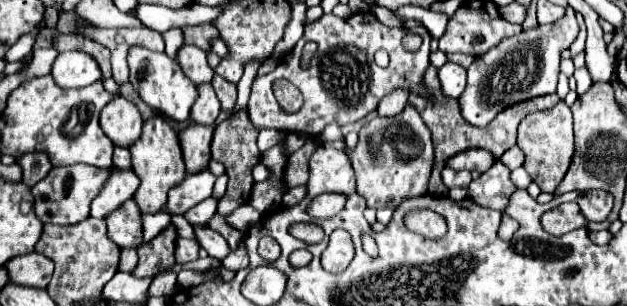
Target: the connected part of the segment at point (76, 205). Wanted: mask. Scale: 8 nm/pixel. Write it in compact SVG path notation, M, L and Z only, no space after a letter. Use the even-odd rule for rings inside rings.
M83 164L51 168L51 172L31 188L33 198L35 198L37 218L45 224L49 222L49 224L59 224L59 226L77 224L89 218L89 204L99 194L99 188L105 184L107 176L109 176L109 170L99 170L99 168L83 166Z

